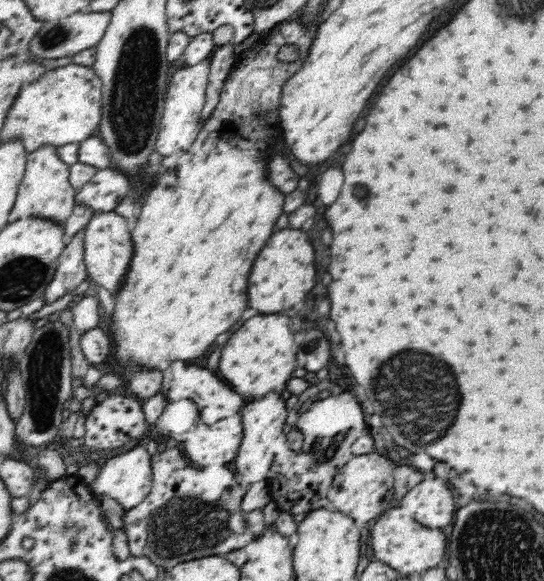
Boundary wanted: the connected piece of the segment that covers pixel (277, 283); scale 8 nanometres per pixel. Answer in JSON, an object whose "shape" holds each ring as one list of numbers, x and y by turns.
{"shape":[[280,230,270,236,248,276,248,306,260,314,278,314,292,308,296,302,302,302,312,290,316,278,314,270,314,248,308,240,308,234,302,230]]}

